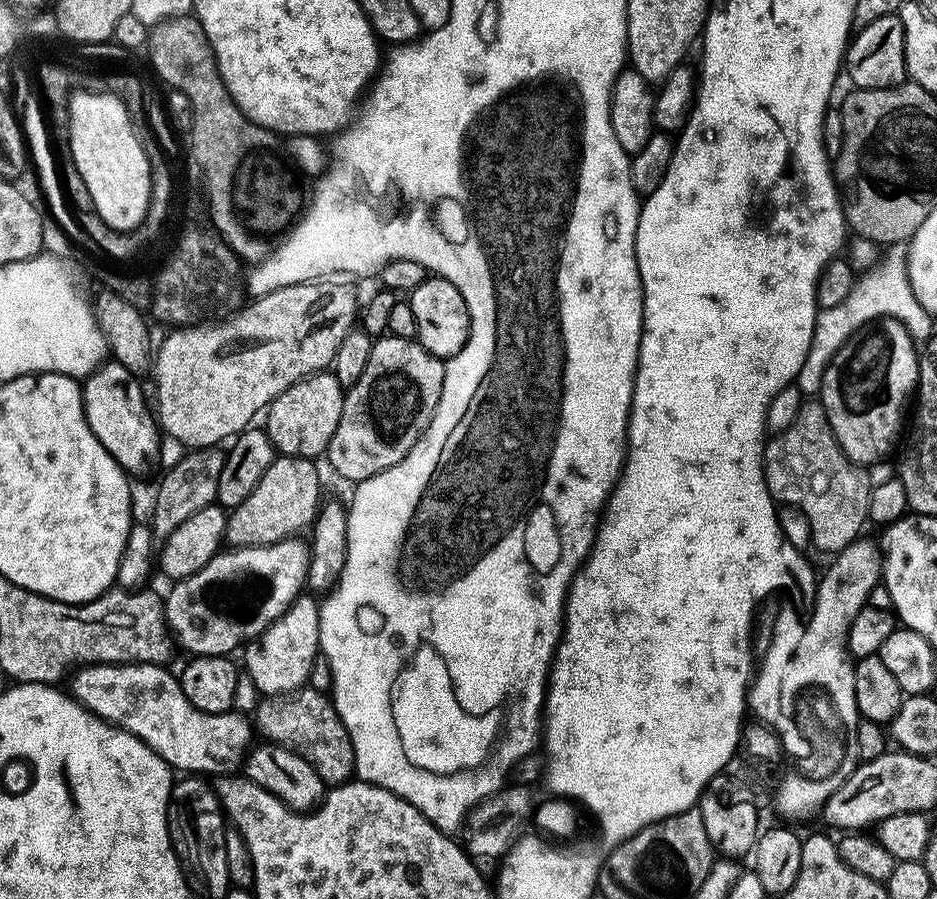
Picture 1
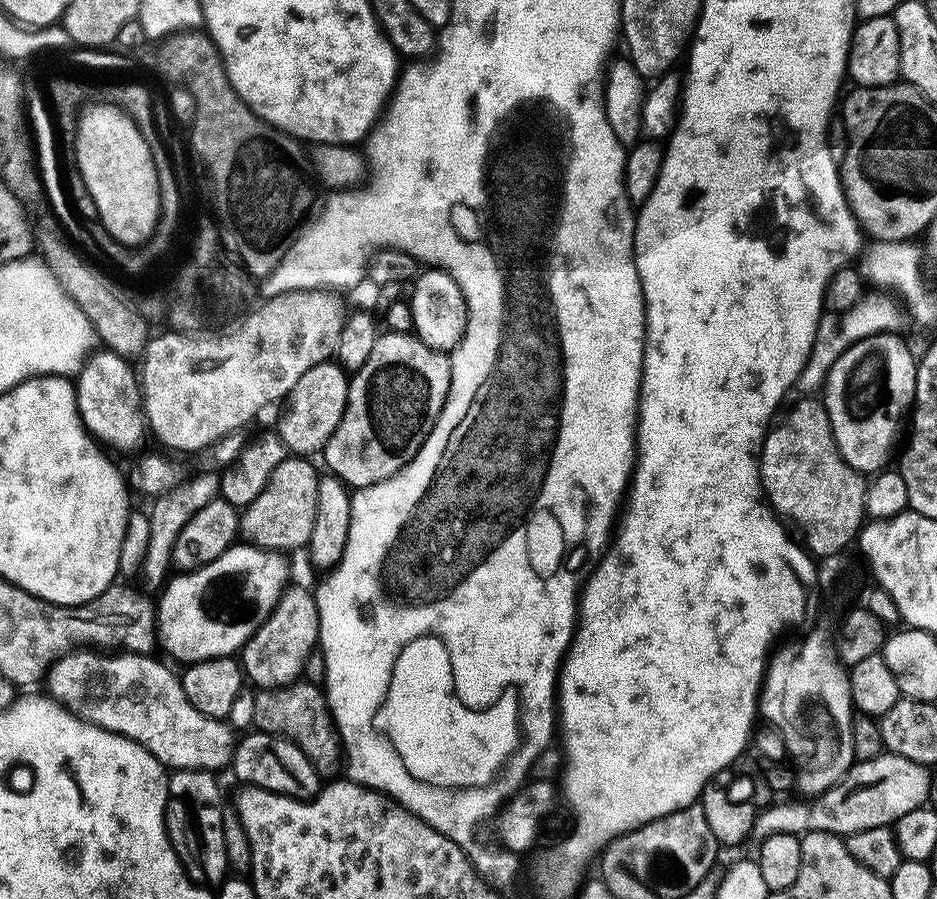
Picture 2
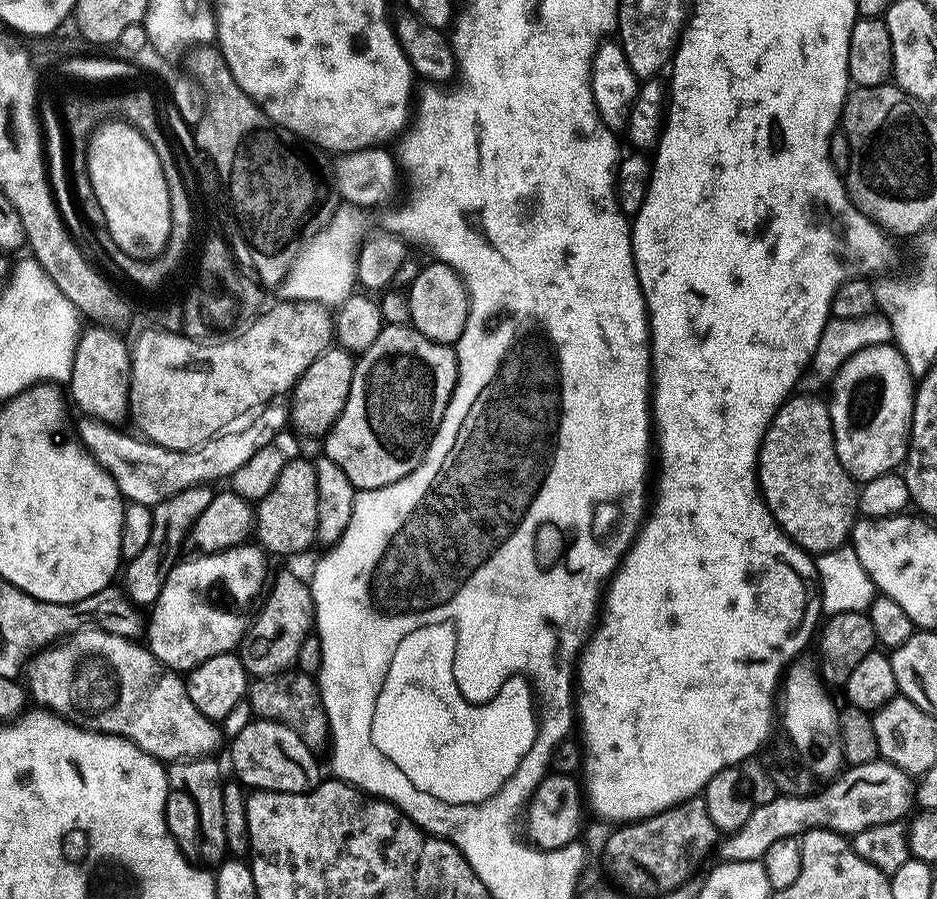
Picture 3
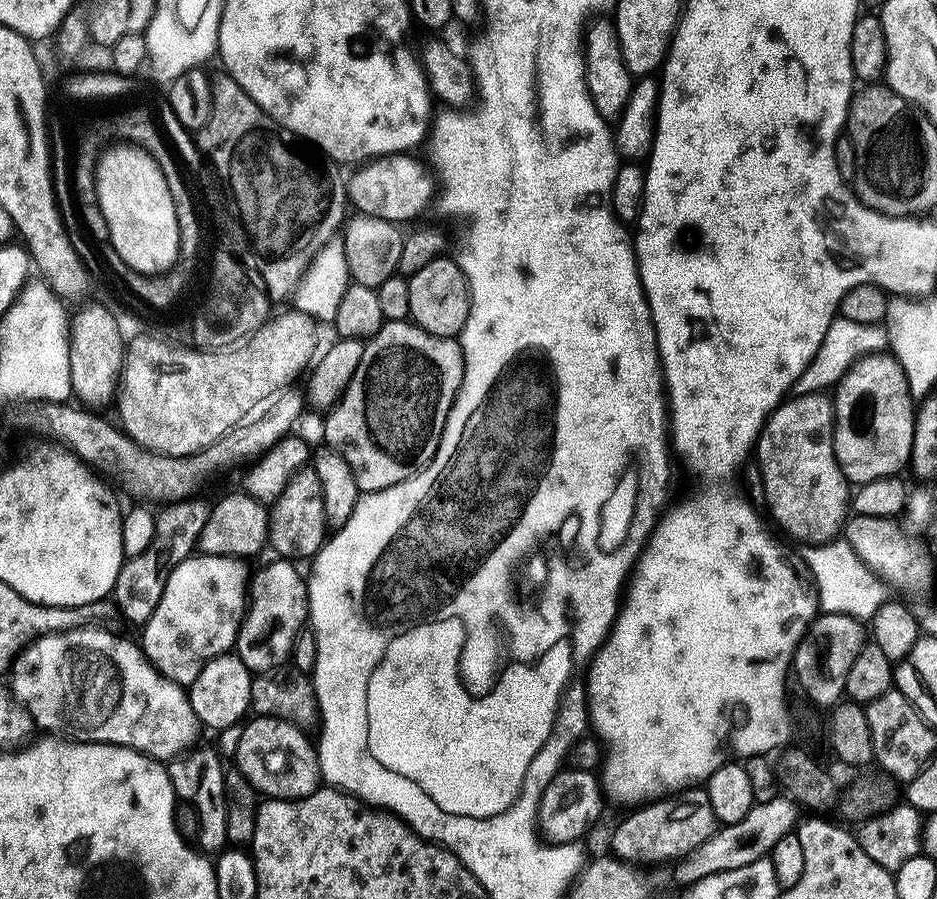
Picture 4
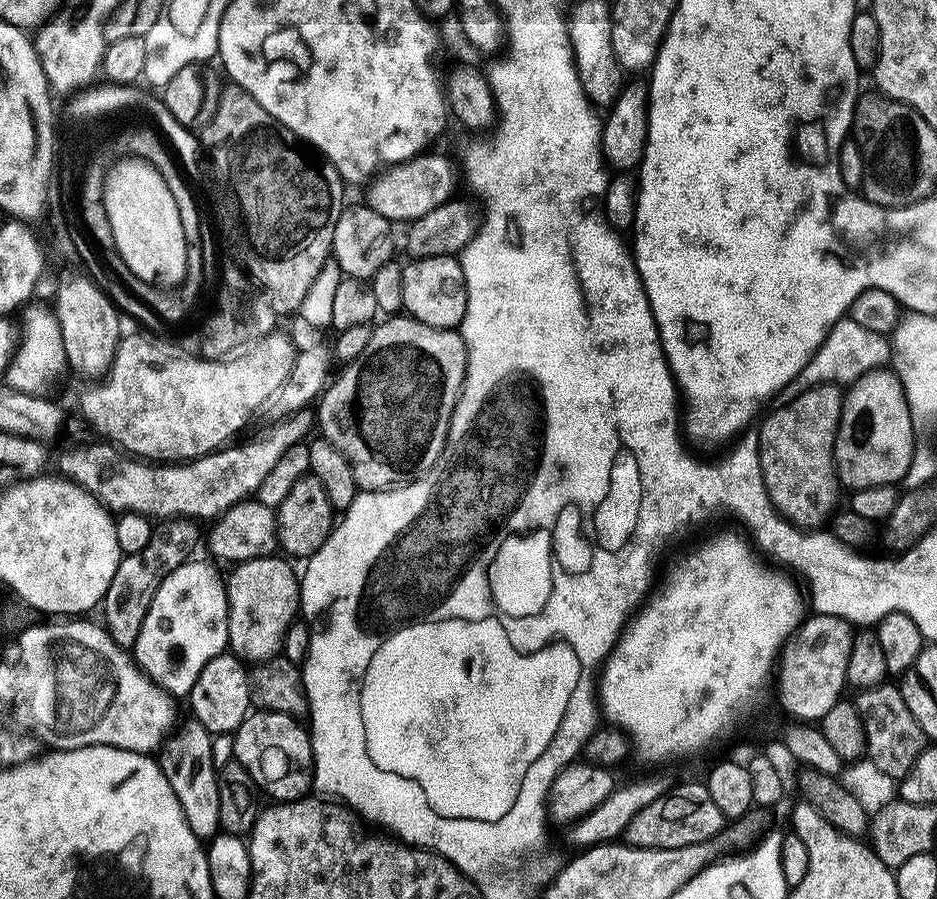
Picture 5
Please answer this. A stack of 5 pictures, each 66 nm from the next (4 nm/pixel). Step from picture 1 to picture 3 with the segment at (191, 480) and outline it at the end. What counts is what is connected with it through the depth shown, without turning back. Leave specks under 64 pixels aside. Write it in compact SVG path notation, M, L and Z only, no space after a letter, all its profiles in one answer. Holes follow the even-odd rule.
M208 486L183 488L178 494L166 498L152 508L150 542L146 542L146 550L142 550L142 554L138 554L138 558L129 561L123 569L125 572L122 588L128 599L134 604L151 606L159 600L160 591L170 570L176 567L181 559L180 547L183 546L184 540L186 544L198 514L202 514L202 510L206 510L206 506L210 506L213 495L213 489Z

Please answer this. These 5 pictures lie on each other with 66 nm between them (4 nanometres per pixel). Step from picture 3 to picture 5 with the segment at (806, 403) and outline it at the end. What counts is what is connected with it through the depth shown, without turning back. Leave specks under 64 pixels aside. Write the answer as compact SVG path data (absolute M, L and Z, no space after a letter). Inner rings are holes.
M835 383L823 384L798 398L781 403L777 412L772 412L760 428L760 469L768 497L773 508L783 519L789 520L801 530L820 530L832 516L836 508L836 499L842 493L842 485L836 474L836 431L840 428L840 406L842 392Z

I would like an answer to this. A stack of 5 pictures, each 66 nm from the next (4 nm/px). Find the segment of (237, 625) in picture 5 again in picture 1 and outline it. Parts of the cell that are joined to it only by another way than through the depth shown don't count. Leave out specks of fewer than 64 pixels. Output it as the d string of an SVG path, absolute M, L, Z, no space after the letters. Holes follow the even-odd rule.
M312 594L297 596L292 605L265 632L260 633L258 639L247 641L243 652L243 671L254 682L257 693L279 698L299 692L309 683L312 667L320 652L320 604L317 597Z

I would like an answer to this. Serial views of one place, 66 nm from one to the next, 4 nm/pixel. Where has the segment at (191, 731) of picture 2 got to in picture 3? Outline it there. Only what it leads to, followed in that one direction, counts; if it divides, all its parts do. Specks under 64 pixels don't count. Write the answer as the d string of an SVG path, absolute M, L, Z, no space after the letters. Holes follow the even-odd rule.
M103 632L100 640L92 640L99 654L112 656L116 660L116 668L120 668L120 676L124 680L96 680L96 684L88 684L88 700L84 700L84 708L96 708L96 712L108 712L108 716L96 716L100 724L92 731L104 732L108 735L121 736L139 746L149 756L161 762L179 762L184 759L203 759L213 755L224 742L221 727L213 720L206 718L190 701L187 683L177 673L167 669L147 647L126 640L122 636L111 636Z

